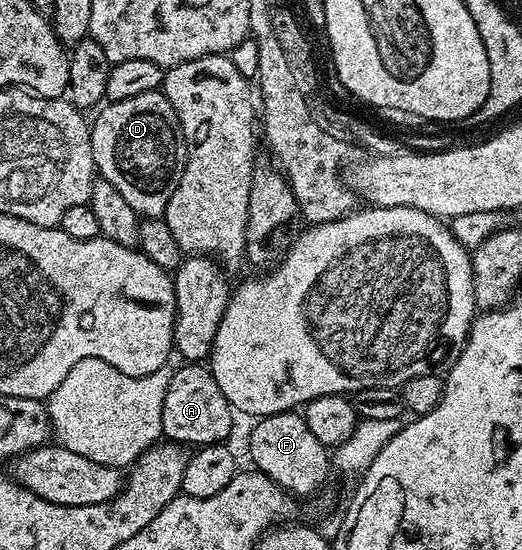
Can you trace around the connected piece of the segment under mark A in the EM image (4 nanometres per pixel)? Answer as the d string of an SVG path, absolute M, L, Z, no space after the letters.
M184 362L177 372L173 371L168 377L166 398L162 402L162 433L169 441L185 446L203 446L205 444L218 444L227 441L232 432L232 416L234 409L228 403L226 394L218 386L211 367L200 362Z

